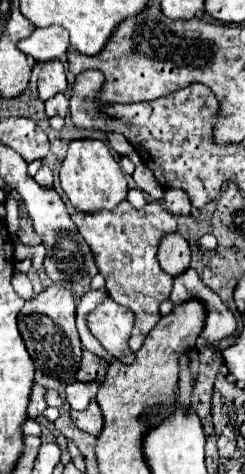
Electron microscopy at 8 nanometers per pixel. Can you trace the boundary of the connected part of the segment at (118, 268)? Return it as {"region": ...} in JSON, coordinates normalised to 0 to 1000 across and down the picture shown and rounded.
{"region":[[[518,422],[453,447],[298,447],[290,460],[380,532],[388,557],[429,586],[437,620],[478,641],[535,650],[551,662],[527,730],[559,743],[592,722],[592,709],[649,679],[649,641],[690,629],[706,608],[706,582],[665,574],[641,553],[641,515],[657,494],[722,485],[722,460],[698,456],[649,426],[616,426],[592,439],[551,443]]]}

